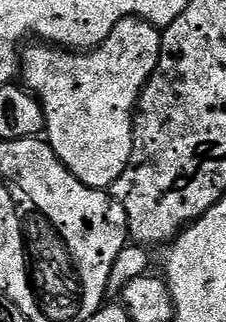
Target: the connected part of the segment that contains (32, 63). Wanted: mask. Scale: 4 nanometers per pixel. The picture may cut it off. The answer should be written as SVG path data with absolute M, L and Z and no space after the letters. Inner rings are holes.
M141 17L122 19L101 45L87 51L69 51L47 43L32 43L22 53L22 81L44 108L44 133L56 158L83 185L111 190L112 184L128 166L132 150L132 115L140 101L140 92L152 77L160 58L161 30Z

